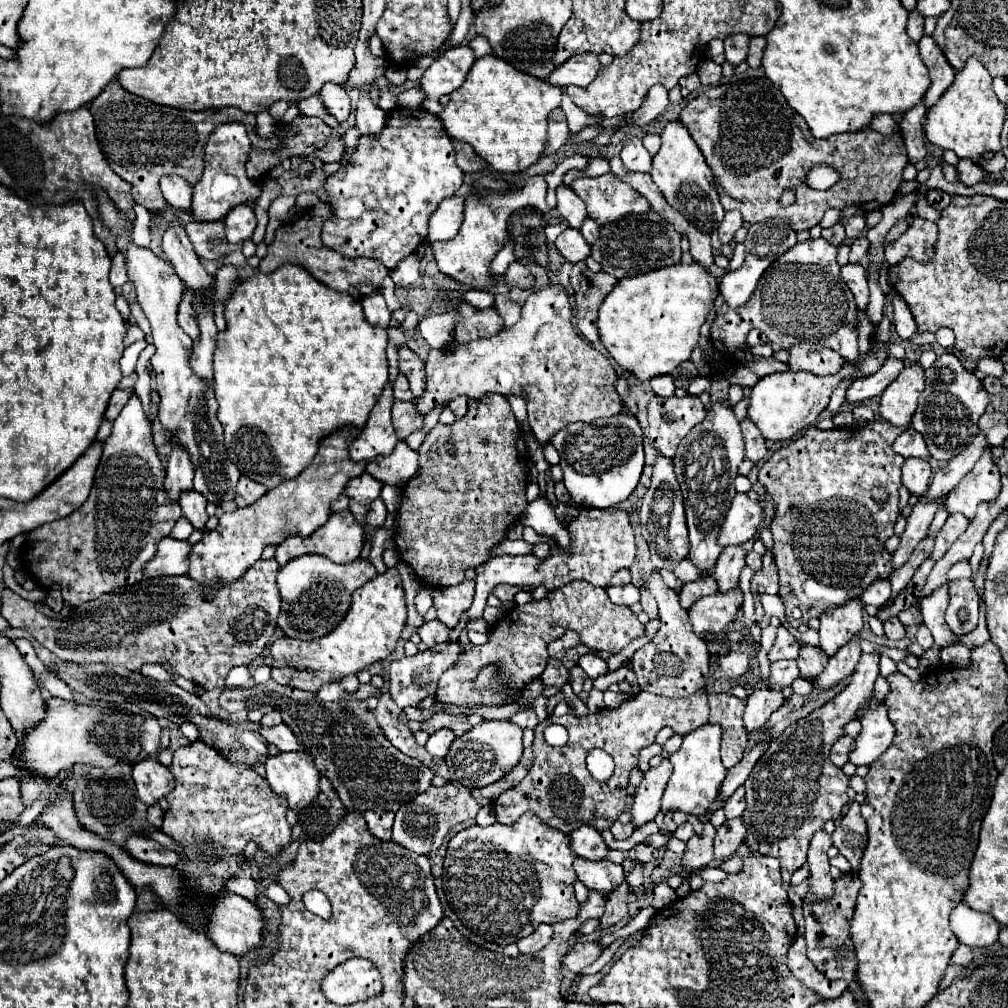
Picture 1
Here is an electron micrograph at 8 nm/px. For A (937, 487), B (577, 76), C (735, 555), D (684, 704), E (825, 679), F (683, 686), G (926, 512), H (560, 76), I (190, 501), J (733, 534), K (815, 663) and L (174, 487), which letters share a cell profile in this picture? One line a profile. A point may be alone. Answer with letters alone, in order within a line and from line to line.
A
B H
C
D
E
F
G
I
J
K
L

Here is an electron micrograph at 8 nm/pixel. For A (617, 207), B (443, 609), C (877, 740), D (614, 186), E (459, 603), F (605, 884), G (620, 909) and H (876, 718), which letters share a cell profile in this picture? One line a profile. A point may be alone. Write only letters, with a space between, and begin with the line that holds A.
A D
B E
C H
F
G

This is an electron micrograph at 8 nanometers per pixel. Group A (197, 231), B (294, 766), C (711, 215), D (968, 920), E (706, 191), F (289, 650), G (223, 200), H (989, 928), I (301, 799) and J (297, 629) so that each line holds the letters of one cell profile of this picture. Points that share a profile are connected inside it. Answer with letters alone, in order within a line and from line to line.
A
B I
C E
D H
F
G
J

